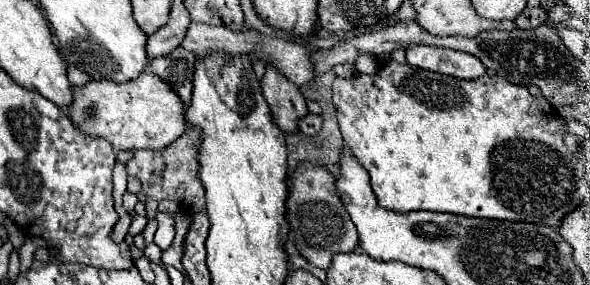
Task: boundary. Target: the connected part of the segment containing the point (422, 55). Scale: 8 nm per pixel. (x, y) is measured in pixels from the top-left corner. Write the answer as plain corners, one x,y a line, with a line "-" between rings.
414,44
406,50
406,60
416,68
448,74
460,80
476,80
486,74
484,64
480,64
476,56
458,50
440,48
440,46

